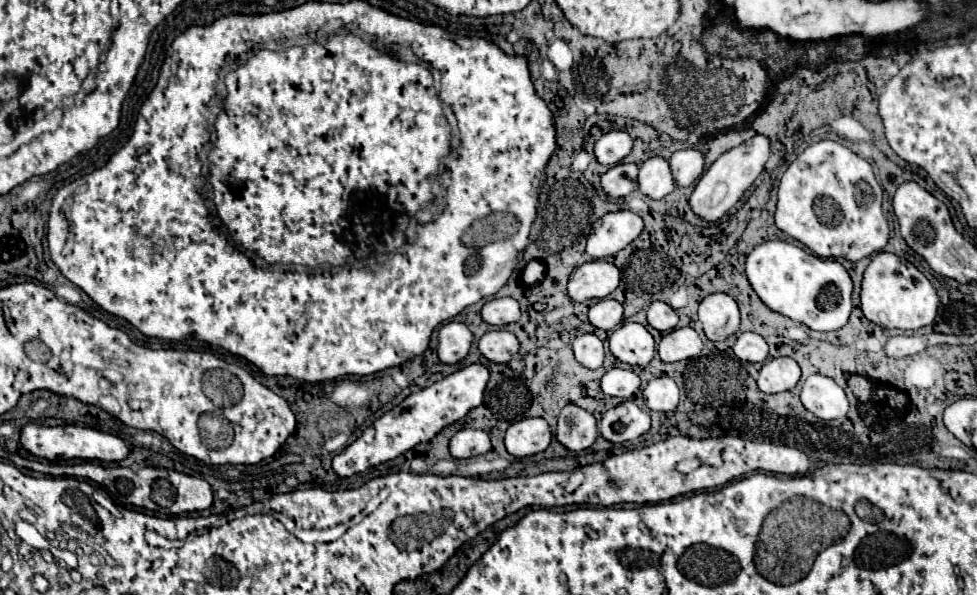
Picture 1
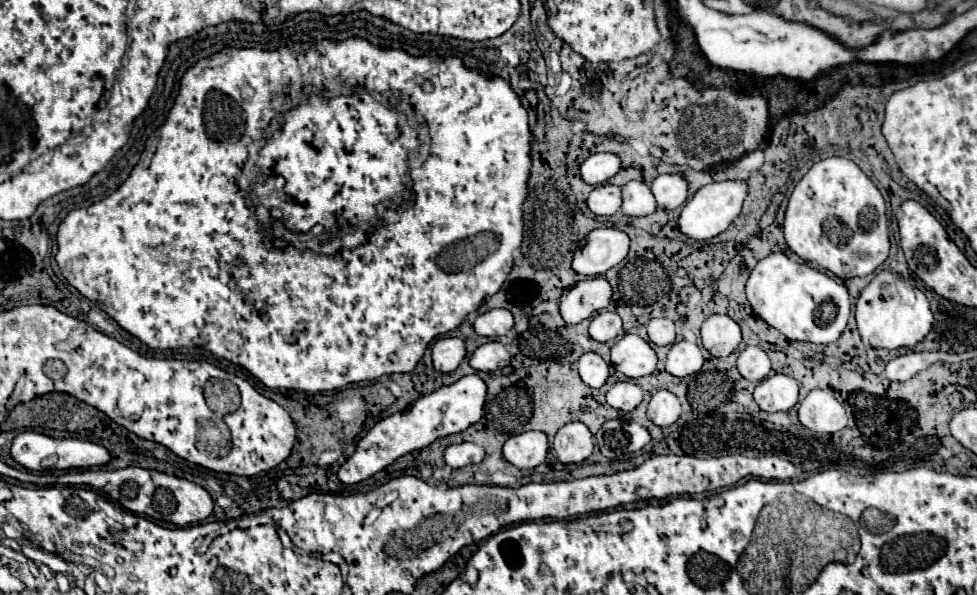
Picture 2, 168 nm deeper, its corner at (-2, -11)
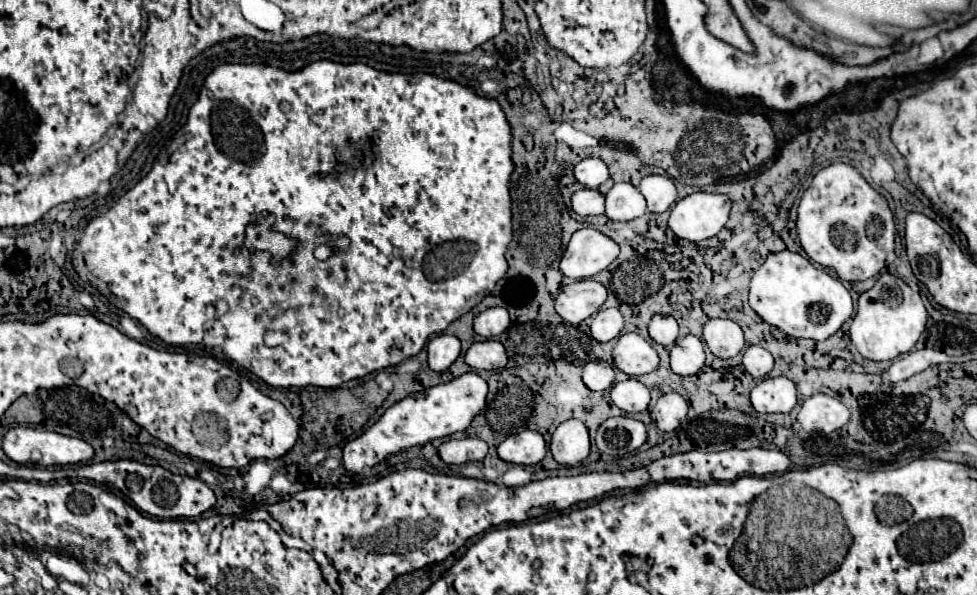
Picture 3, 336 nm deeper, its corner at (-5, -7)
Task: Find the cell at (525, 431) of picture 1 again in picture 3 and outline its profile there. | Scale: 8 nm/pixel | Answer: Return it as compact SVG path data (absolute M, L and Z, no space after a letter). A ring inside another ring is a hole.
M522 431L506 437L498 445L498 457L514 465L536 465L546 455L544 437L536 431Z

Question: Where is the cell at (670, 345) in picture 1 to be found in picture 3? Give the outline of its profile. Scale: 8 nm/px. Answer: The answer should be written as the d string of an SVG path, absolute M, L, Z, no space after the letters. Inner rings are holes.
M686 335L670 349L670 367L678 375L696 375L704 367L704 347L694 335Z

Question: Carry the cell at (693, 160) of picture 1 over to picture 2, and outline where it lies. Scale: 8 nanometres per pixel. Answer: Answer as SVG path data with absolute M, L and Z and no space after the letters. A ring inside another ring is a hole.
M669 173L669 175L659 175L651 183L651 191L657 199L659 209L671 211L681 207L687 197L689 197L689 181L681 173Z

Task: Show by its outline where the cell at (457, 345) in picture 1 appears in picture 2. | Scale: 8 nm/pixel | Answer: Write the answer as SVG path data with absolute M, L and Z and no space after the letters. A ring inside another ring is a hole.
M441 337L433 343L433 365L441 373L451 373L465 359L467 349L461 337Z

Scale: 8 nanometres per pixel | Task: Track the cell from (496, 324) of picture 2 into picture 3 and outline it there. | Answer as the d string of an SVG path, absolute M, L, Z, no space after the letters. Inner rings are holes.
M490 307L474 319L474 331L486 339L500 335L502 331L508 329L508 325L510 325L510 315L504 307Z

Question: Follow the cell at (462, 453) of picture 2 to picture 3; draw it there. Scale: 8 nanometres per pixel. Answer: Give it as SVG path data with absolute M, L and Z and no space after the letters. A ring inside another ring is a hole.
M476 437L450 439L438 447L438 455L448 465L462 465L468 461L482 461L488 453L488 445Z

